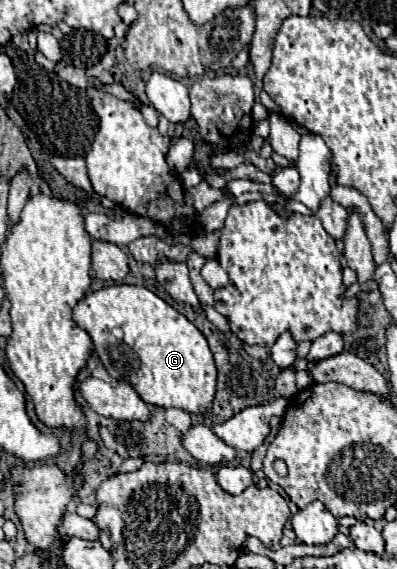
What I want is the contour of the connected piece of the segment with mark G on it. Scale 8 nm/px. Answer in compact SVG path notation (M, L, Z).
M112 285L92 291L74 307L74 321L92 337L94 351L110 377L128 381L144 403L162 409L178 407L188 413L212 409L216 365L206 337L146 287Z

